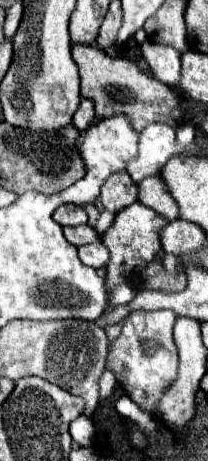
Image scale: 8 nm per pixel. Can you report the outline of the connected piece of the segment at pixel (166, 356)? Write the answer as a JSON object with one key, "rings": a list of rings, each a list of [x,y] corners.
{"rings":[[[170,309],[162,311],[132,311],[126,317],[120,337],[114,341],[108,355],[108,369],[114,373],[127,394],[136,401],[144,411],[154,413],[156,405],[174,383],[178,375],[178,353],[172,339],[176,313]]]}

